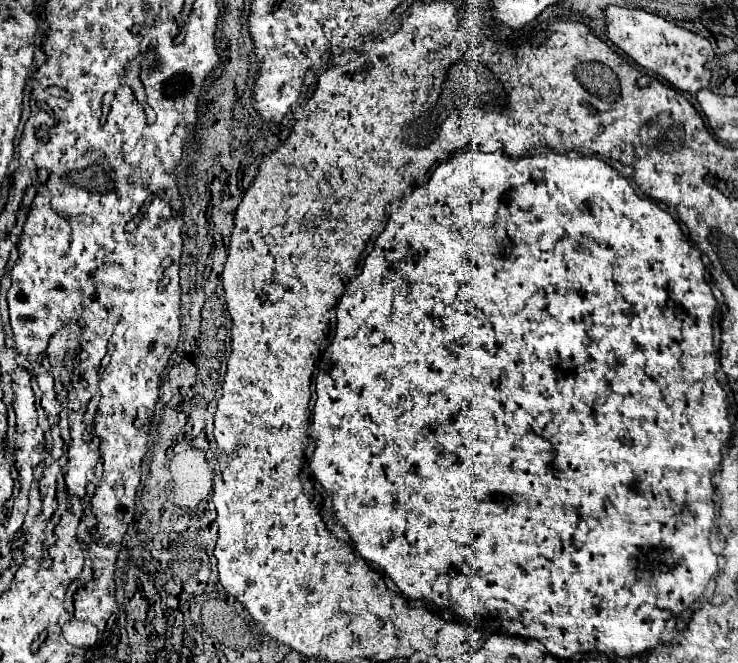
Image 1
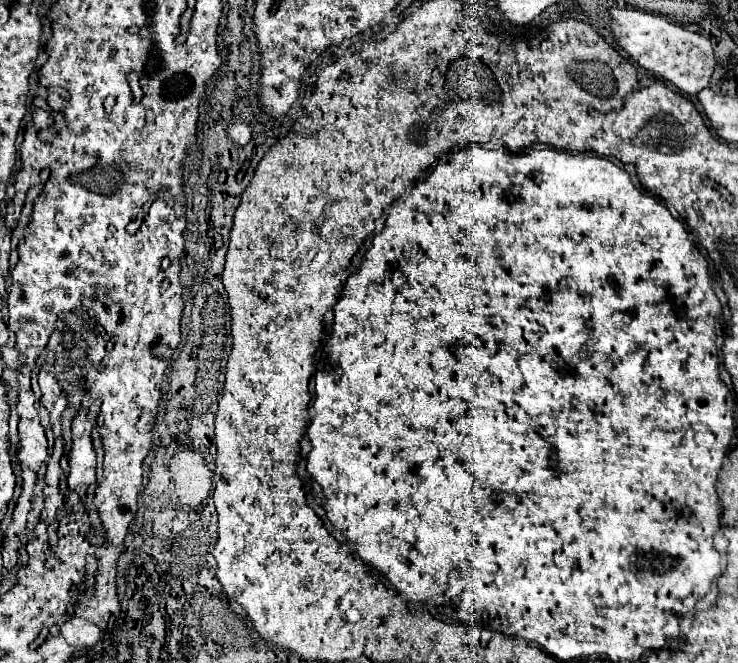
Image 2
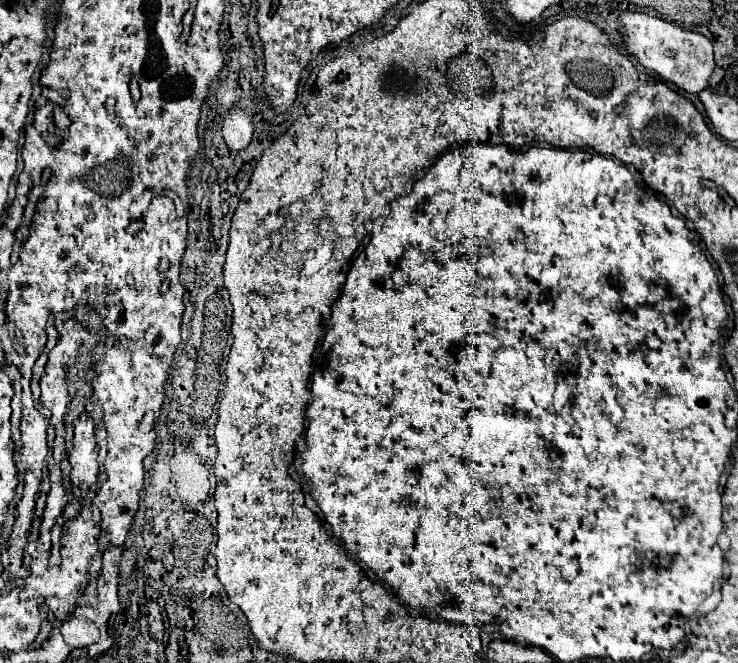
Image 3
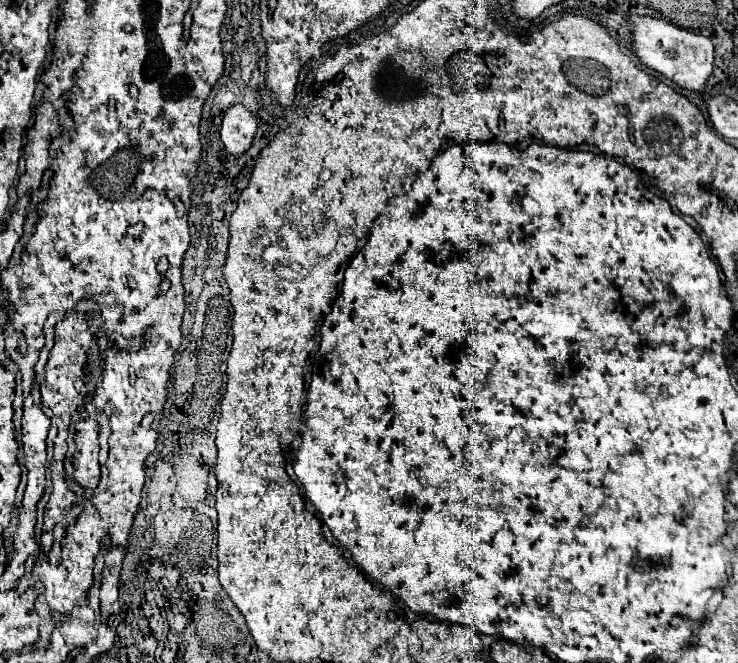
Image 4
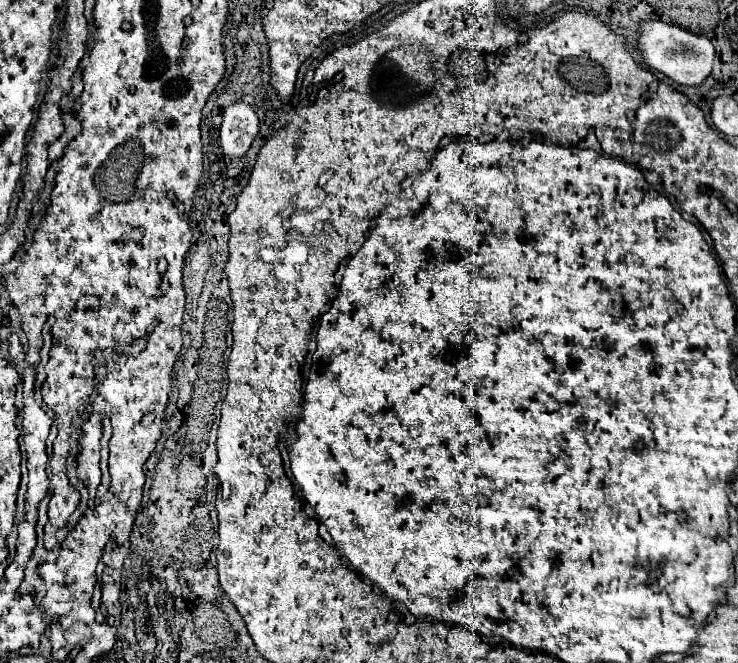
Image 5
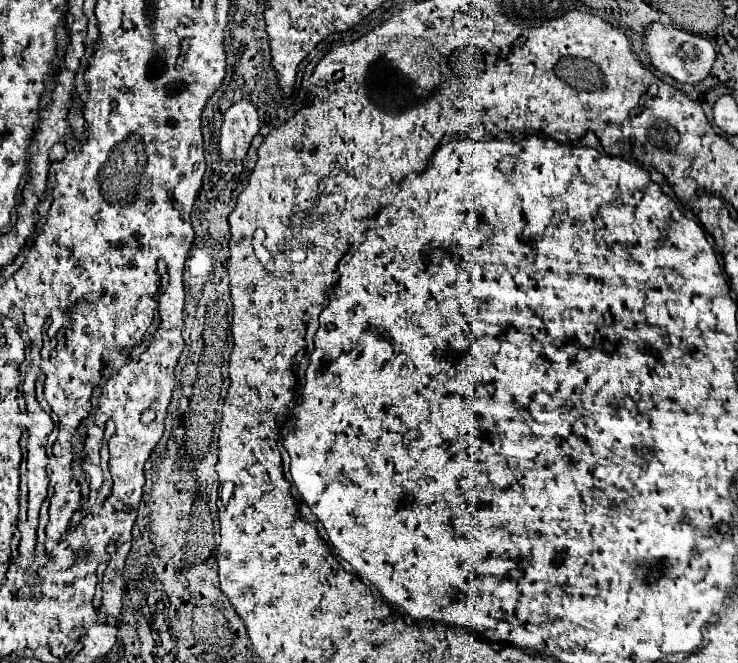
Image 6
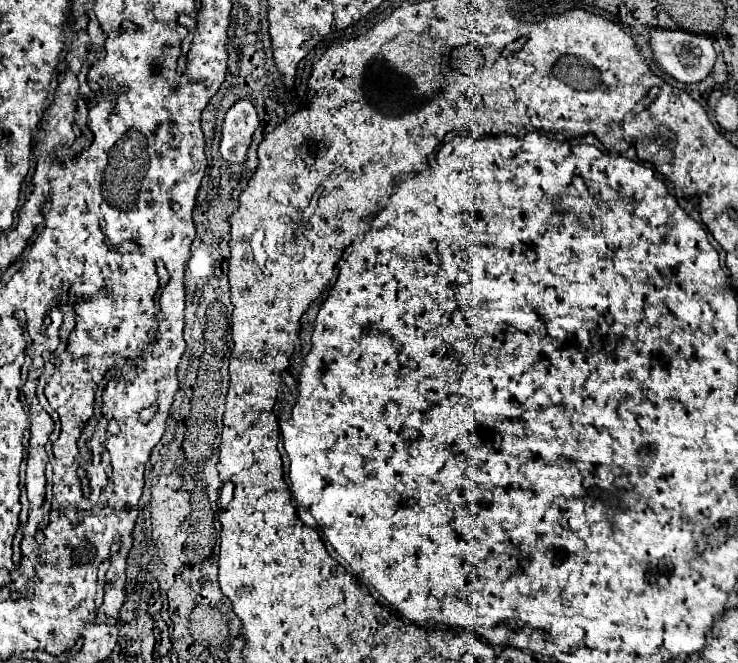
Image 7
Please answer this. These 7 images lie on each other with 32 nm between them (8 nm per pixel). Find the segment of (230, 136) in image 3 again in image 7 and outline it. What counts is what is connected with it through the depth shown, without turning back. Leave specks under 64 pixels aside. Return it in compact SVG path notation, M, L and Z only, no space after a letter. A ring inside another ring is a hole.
M240 100L226 112L220 140L220 154L226 162L242 164L246 160L246 150L258 124L256 108L250 100Z

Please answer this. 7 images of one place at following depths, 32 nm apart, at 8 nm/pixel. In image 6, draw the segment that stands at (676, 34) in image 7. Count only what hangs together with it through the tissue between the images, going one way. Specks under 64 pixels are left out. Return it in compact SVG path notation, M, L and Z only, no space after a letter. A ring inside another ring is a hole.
M658 22L648 24L644 28L644 50L648 52L652 66L656 70L668 74L670 78L674 78L680 84L702 82L708 76L708 72L712 70L712 64L716 60L716 50L708 38L698 36L698 34L690 34L690 32L680 30L680 28L664 26Z

